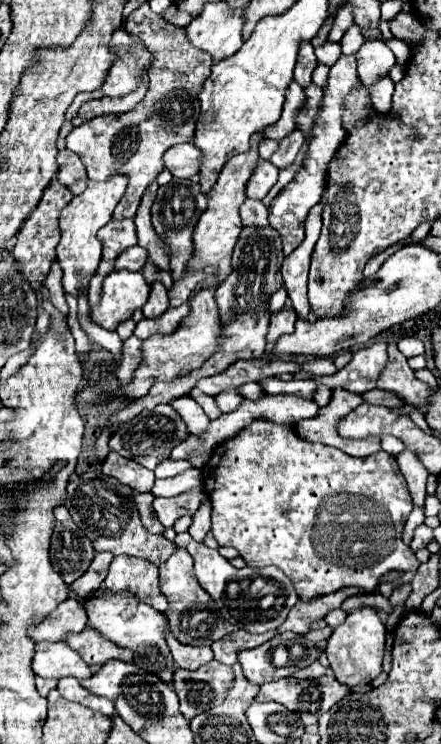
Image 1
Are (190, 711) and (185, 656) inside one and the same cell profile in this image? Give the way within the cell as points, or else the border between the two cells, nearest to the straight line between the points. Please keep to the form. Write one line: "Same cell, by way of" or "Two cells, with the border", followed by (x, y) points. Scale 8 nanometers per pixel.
Two cells, with the border (176, 668), (186, 669), (187, 671), (196, 671), (197, 669), (199, 669), (199, 667), (205, 666), (207, 663), (210, 663), (214, 660)

